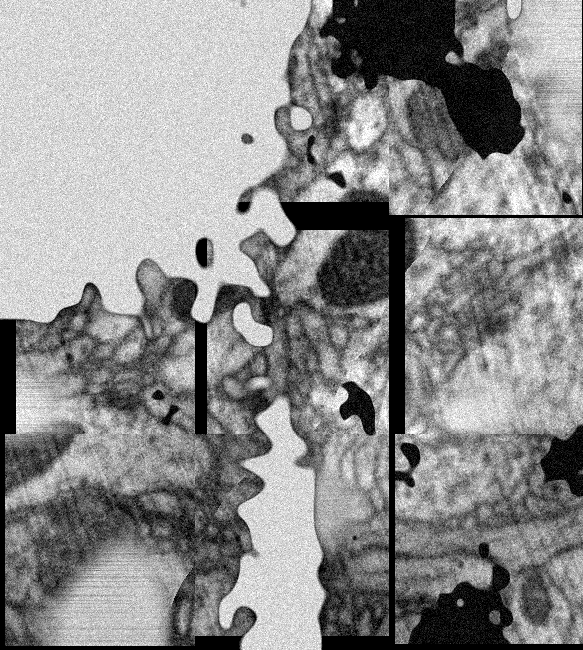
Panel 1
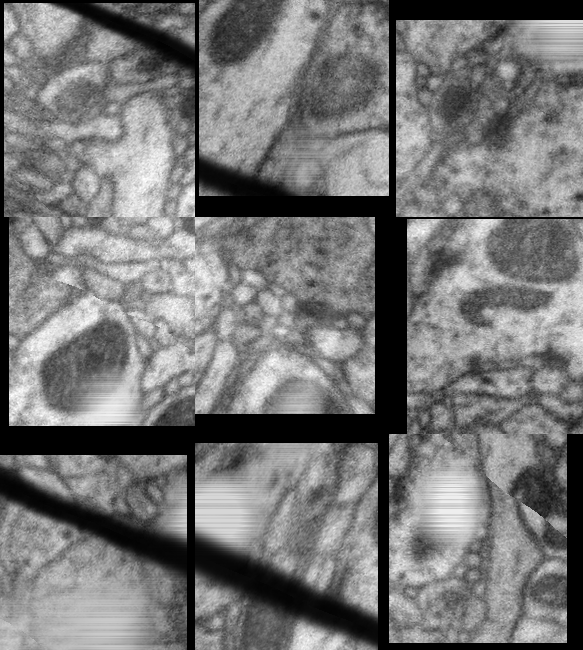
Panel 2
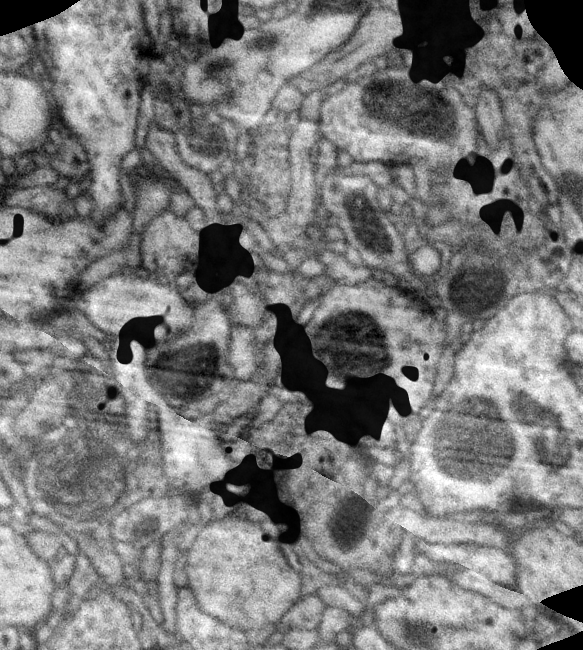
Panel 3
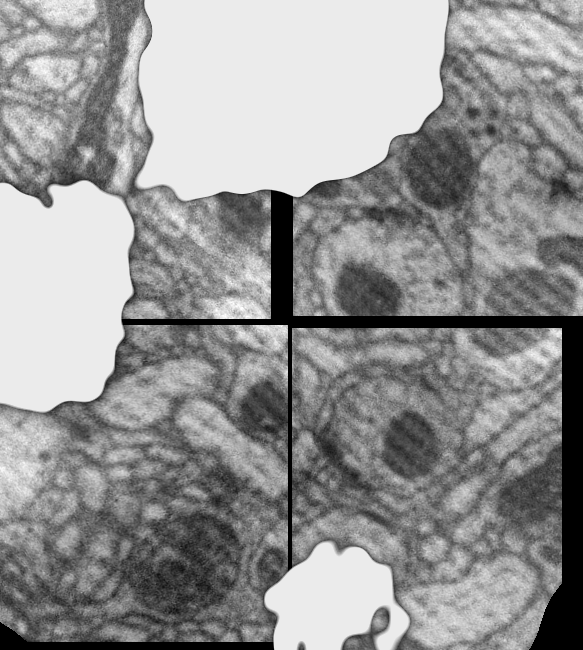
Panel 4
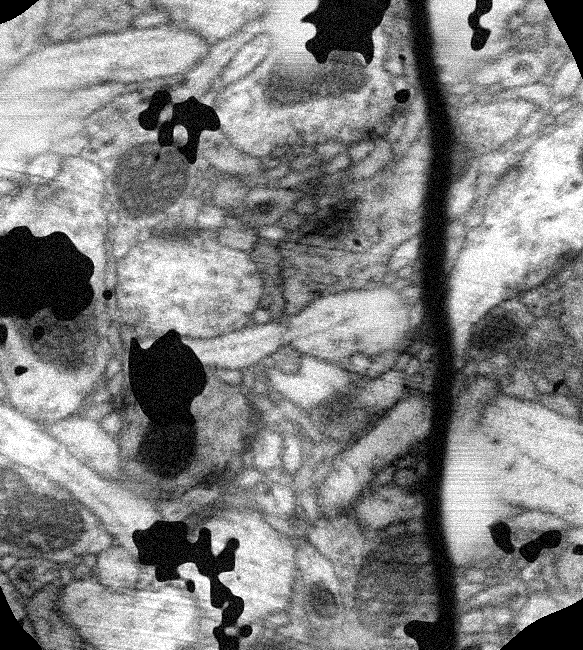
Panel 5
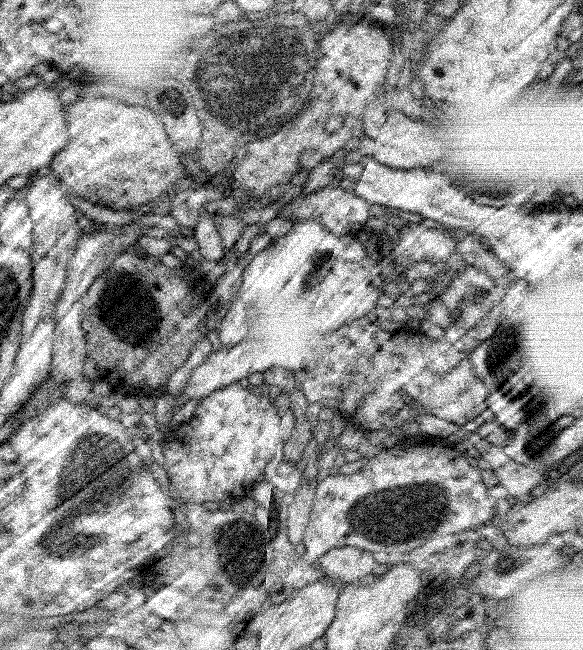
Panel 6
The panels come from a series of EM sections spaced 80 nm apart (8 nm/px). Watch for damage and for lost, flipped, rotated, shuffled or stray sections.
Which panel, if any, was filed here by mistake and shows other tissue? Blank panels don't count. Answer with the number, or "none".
none

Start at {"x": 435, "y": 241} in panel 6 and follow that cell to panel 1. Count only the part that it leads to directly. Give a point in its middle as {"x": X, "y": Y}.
{"x": 237, "y": 418}

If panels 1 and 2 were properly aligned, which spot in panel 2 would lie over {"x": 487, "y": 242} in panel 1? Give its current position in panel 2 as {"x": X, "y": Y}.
{"x": 416, "y": 98}

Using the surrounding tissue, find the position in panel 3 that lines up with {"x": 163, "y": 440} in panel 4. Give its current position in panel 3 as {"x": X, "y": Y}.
{"x": 96, "y": 345}

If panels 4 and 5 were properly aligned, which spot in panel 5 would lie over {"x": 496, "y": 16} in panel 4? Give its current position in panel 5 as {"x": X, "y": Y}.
{"x": 95, "y": 45}

